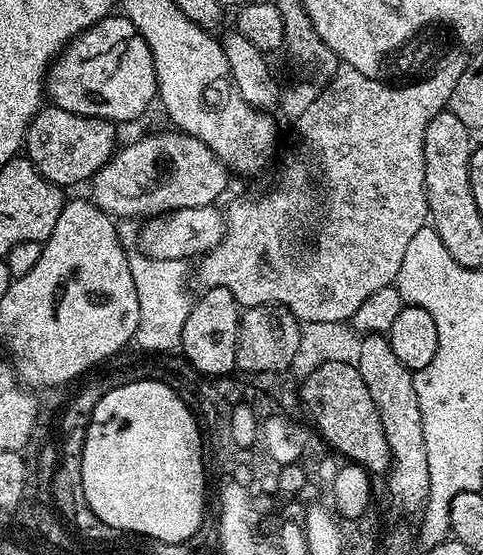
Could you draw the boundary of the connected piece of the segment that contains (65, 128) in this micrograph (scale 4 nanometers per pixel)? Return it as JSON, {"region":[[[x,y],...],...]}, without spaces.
{"region":[[[53,103],[38,110],[35,117],[31,117],[30,126],[26,128],[24,142],[25,156],[53,185],[67,187],[89,182],[100,167],[110,160],[116,152],[114,145],[115,122],[105,121],[99,117],[76,115],[72,111],[64,111]]]}

